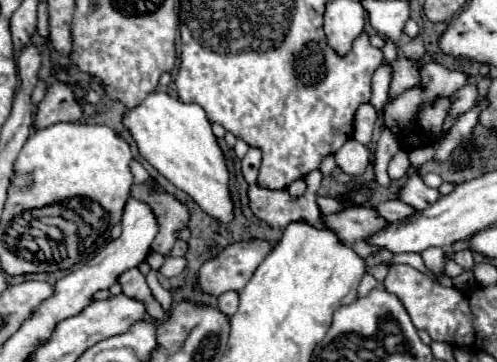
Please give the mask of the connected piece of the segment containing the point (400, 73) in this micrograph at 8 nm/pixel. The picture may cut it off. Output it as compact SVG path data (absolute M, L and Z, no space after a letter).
M397 57L389 63L391 67L391 85L389 85L389 99L397 99L403 91L413 89L421 83L421 63L411 61L405 57Z

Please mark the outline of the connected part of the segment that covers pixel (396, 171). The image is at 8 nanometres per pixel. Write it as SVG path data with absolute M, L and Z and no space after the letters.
M397 151L391 161L389 161L389 177L391 179L403 179L407 175L407 153L405 151Z

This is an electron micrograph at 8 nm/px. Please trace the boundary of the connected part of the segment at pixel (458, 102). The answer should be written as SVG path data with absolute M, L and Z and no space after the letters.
M468 83L453 93L451 97L453 97L453 103L443 124L443 132L445 135L456 123L457 119L474 106L478 97L477 85L475 83Z

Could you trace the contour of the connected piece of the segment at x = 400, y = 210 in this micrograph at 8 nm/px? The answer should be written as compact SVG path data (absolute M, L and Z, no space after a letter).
M399 199L379 203L375 209L377 209L379 217L389 223L393 223L393 219L405 219L405 215L409 215L409 211L415 211L413 207L405 207L405 203L401 203Z

